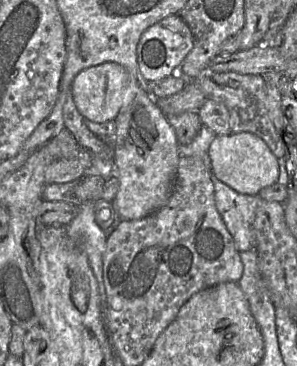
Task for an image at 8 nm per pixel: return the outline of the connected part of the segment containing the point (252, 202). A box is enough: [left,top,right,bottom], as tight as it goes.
[213,176,262,252]

